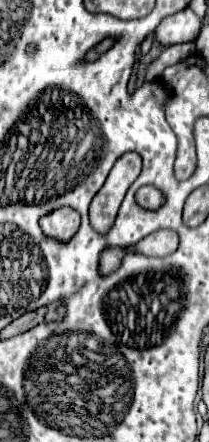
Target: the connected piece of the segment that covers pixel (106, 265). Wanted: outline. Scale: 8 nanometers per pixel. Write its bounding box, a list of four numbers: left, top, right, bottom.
[100,247,128,274]

